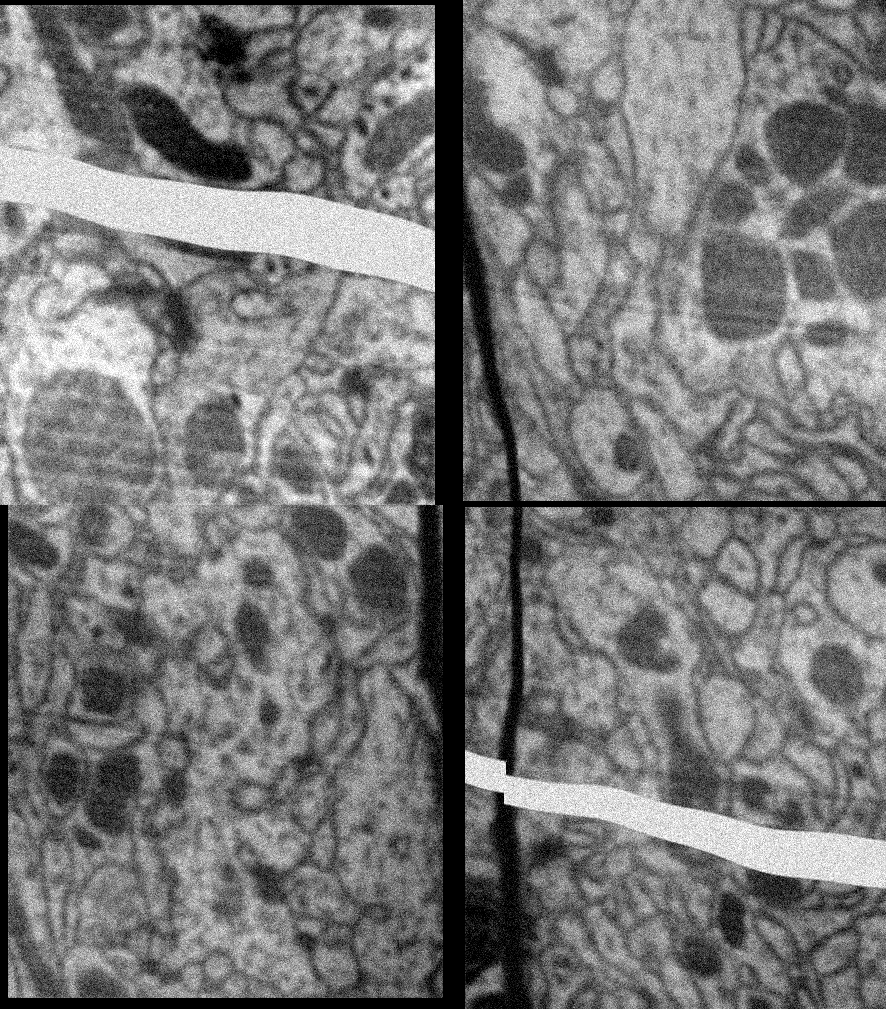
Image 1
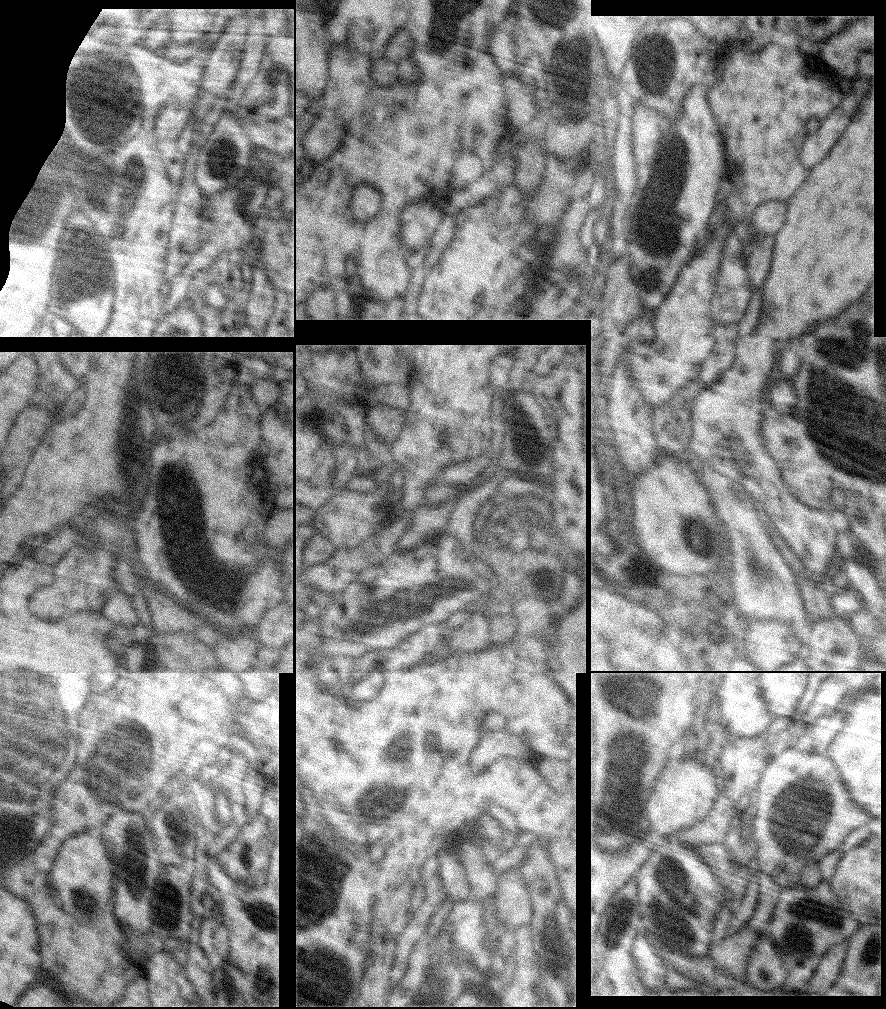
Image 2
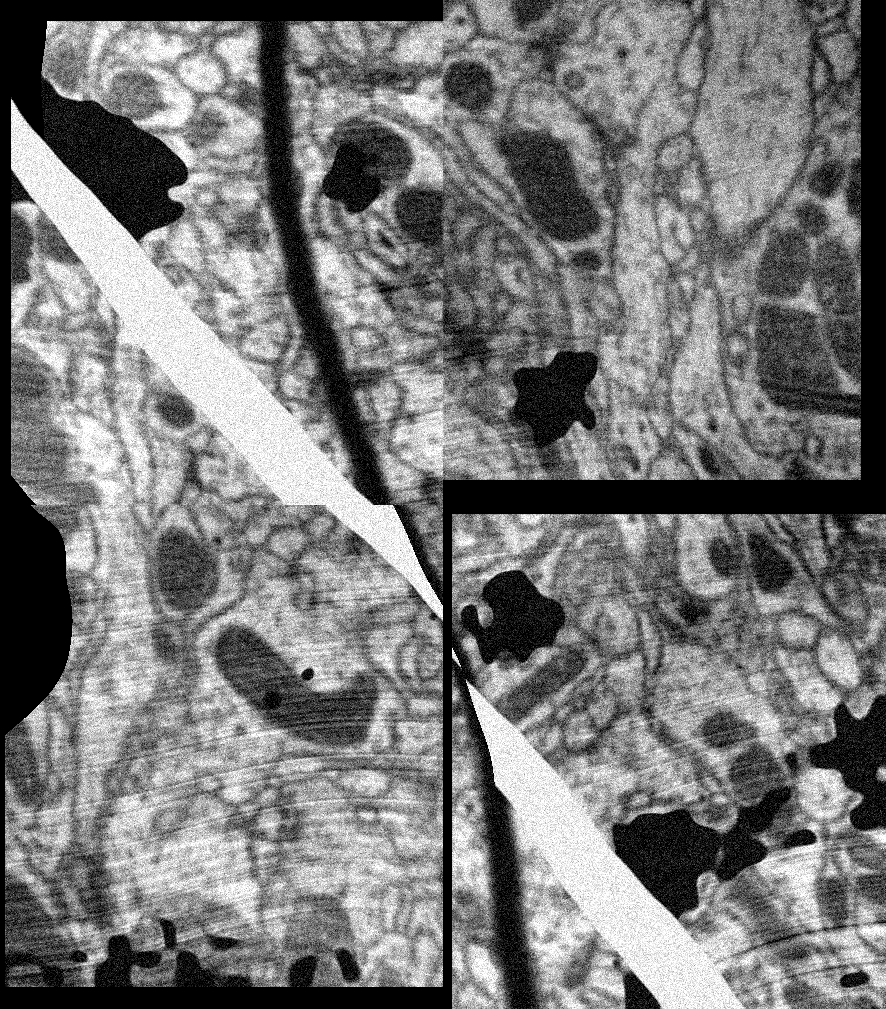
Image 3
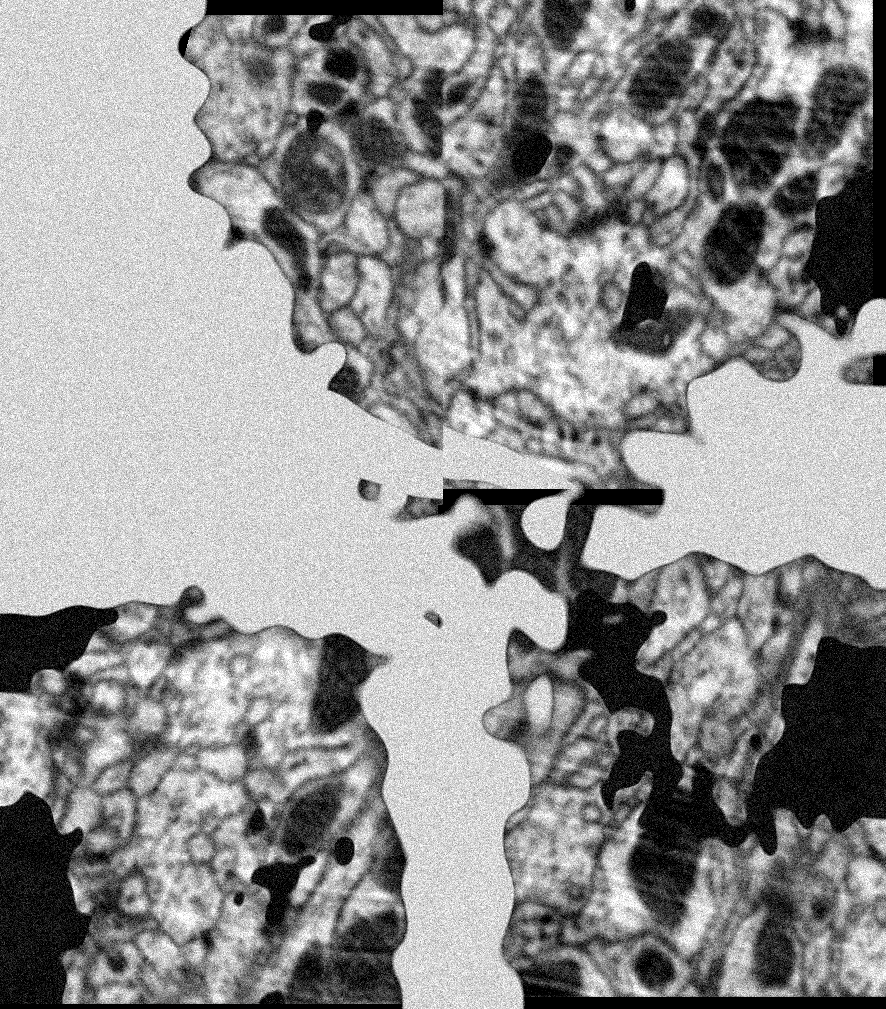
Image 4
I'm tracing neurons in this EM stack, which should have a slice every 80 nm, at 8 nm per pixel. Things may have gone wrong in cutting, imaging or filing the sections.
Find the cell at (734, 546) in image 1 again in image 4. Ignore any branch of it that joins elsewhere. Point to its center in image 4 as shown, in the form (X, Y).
(339, 276)

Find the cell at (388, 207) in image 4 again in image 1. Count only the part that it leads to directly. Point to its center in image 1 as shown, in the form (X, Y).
(770, 734)

